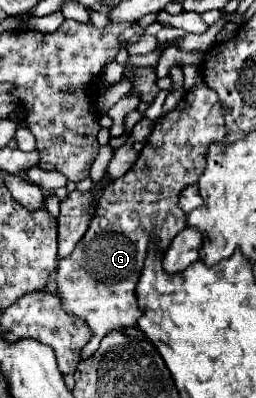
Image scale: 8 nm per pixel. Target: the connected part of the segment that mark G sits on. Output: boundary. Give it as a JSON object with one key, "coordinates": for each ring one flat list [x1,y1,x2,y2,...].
{"coordinates":[[199,79,171,113,155,119,135,165,105,187,89,231,77,243,75,251,59,261,57,269,59,297,63,299,65,311,81,317,93,331,93,337,81,351,83,359,95,353,107,333,137,327,143,311,137,307,135,285,143,269,149,239,153,235,157,247,167,251,173,237,185,229,187,215,179,207,179,193,191,183,197,183,205,167,207,147,223,141,225,135,223,105,217,93]]}

